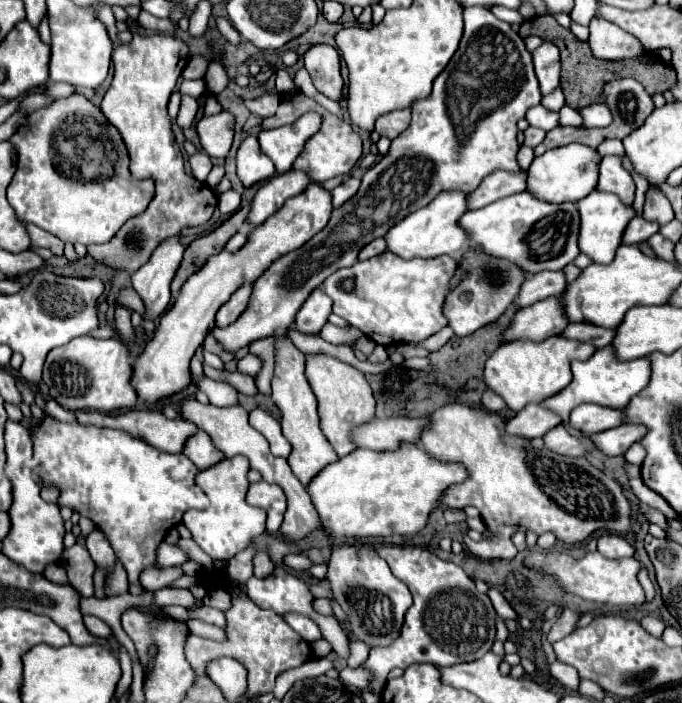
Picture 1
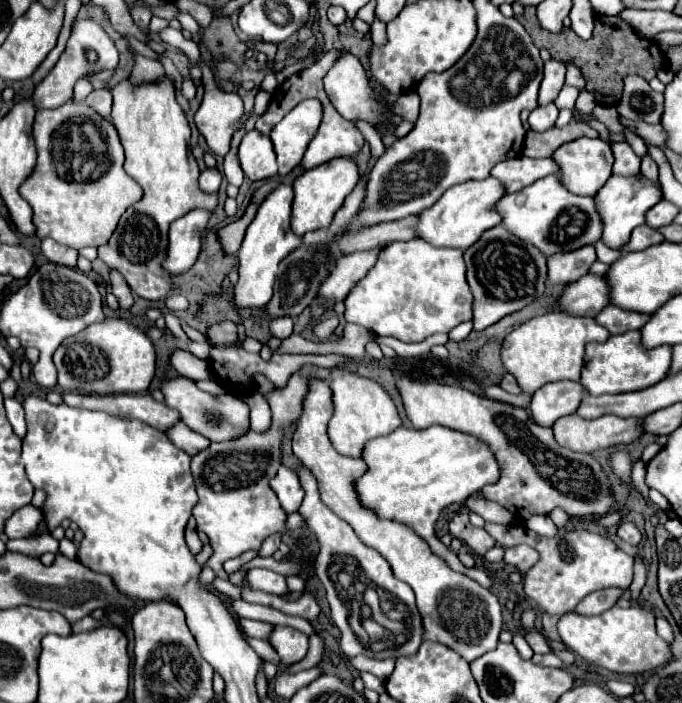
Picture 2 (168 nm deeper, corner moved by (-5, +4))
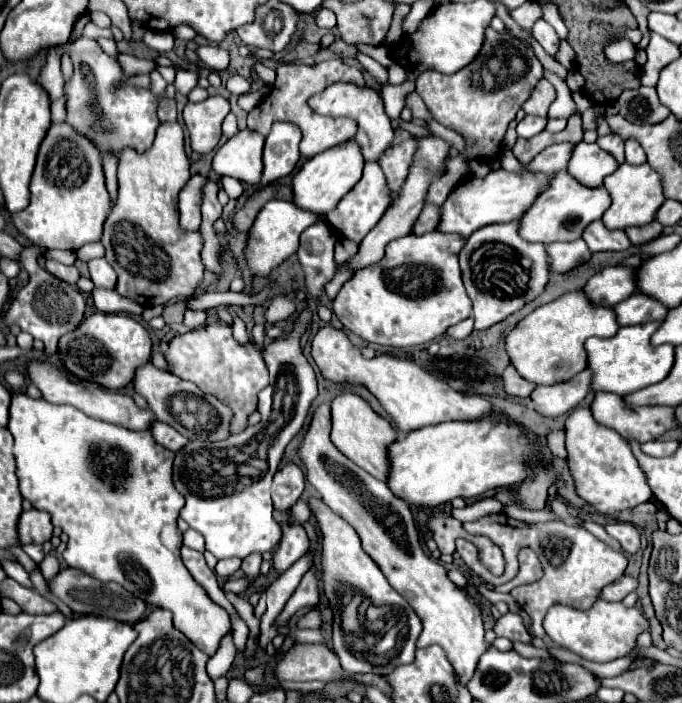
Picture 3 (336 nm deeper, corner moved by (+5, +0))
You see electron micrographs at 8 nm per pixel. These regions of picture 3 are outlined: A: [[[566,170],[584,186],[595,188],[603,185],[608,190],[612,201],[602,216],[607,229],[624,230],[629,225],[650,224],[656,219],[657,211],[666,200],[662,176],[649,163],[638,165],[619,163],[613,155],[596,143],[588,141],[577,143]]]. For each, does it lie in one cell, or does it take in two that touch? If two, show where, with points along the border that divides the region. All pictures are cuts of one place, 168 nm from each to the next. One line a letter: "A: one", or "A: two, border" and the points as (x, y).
A: two, border (620, 163), (614, 171), (604, 178), (603, 184)

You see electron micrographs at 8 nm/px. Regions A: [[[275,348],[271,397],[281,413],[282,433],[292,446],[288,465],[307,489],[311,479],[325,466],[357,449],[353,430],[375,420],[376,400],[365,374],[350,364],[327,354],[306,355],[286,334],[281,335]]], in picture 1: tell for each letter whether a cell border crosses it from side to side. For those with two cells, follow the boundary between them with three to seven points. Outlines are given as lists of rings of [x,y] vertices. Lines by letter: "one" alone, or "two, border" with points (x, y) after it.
A: two, border (307, 355), (305, 357), (304, 372), (316, 399), (319, 428), (332, 449), (339, 456)

